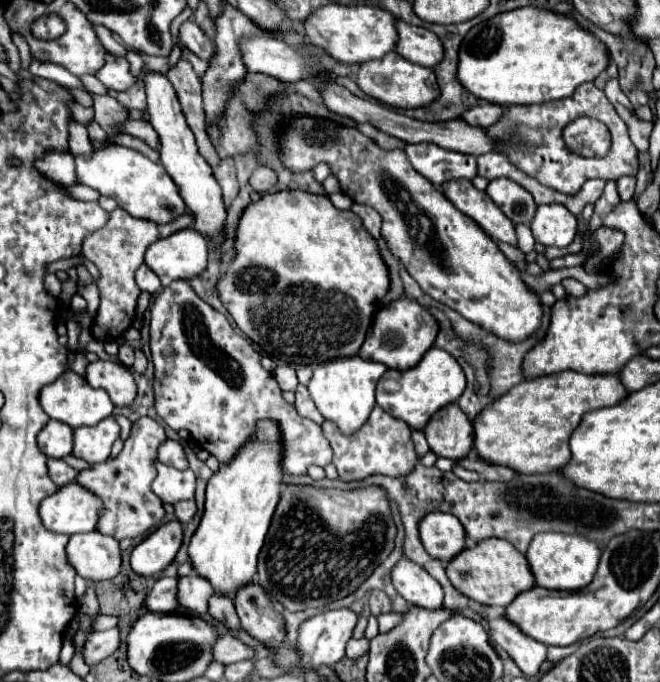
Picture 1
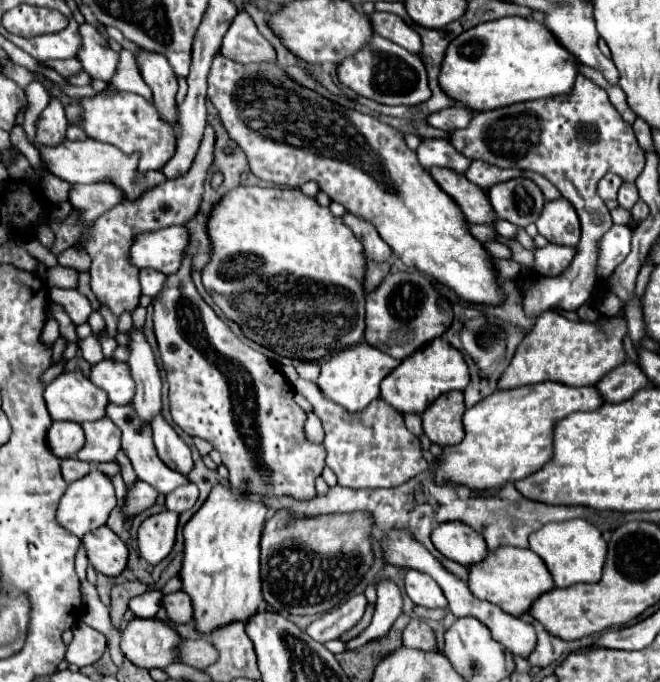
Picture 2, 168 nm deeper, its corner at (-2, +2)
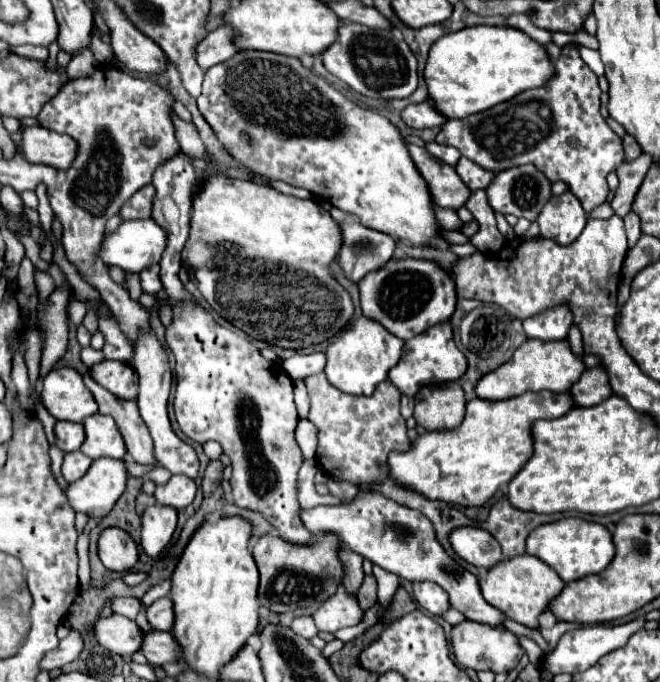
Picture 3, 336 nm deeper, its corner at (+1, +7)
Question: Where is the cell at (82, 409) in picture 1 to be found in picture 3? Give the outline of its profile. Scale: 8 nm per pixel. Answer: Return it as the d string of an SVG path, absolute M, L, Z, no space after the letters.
M55 367L47 373L41 399L55 419L81 423L85 417L97 413L97 403L85 387L83 375L71 367Z

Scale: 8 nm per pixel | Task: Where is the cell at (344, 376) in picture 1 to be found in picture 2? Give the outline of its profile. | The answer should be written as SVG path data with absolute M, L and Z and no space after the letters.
M360 342L352 348L336 352L330 360L322 362L322 372L320 372L320 378L318 378L318 386L320 386L320 390L324 392L326 398L330 398L332 402L338 402L346 410L350 410L350 412L364 410L376 396L380 396L380 382L398 364L400 362L396 358L380 352L374 346L368 346L366 342Z

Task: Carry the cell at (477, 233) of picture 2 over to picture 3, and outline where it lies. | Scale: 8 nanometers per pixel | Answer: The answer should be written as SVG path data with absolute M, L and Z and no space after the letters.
M435 207L435 217L437 217L439 225L441 225L443 229L447 229L447 231L461 231L461 227L463 227L463 221L457 217L455 211Z

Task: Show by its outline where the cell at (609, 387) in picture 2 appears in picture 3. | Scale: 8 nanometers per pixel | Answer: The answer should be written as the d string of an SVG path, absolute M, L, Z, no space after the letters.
M605 367L587 369L581 379L571 387L571 395L577 407L591 407L609 399L613 395L613 389L609 385L609 375Z

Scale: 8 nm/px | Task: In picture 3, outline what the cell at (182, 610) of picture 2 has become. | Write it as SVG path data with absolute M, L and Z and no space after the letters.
M161 597L151 607L147 607L147 619L159 631L171 631L173 623L175 623L175 613L173 613L171 599Z

